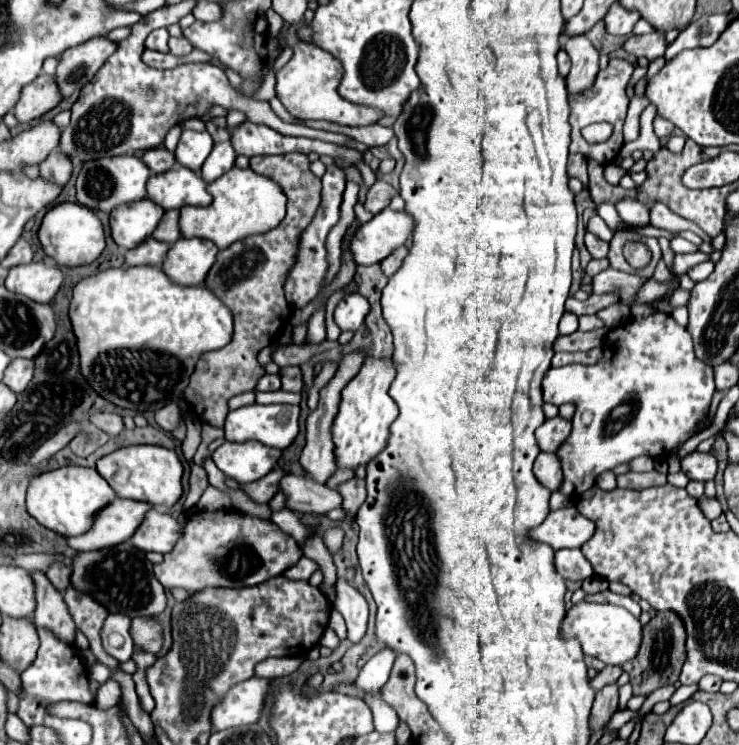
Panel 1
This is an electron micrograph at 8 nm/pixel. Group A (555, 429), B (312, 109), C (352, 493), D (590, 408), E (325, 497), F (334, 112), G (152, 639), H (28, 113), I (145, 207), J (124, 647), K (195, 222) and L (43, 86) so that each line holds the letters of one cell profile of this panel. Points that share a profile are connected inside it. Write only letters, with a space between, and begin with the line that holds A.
A
B F
C
D
E
G
H L
I
J
K

